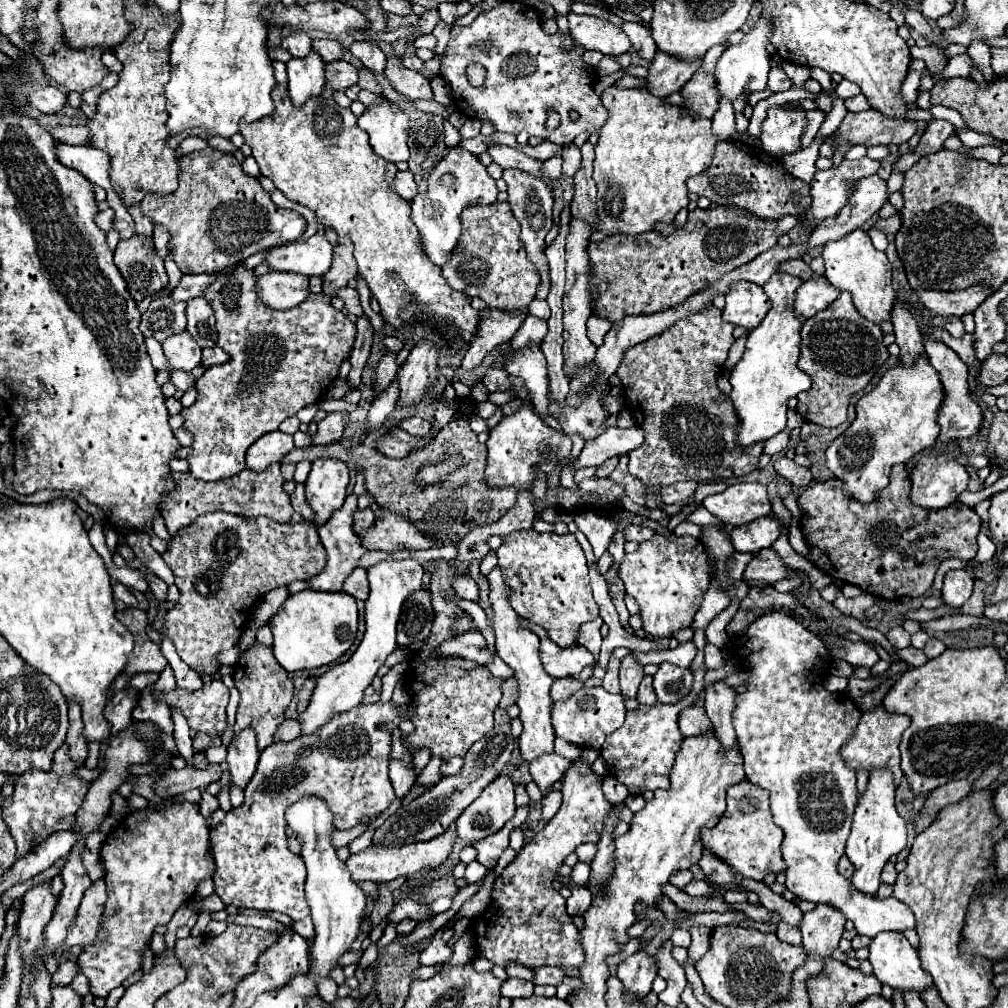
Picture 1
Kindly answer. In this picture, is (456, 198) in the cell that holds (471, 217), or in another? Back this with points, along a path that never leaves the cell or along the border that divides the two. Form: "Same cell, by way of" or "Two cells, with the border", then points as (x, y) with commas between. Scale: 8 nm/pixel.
Two cells, with the border (445, 265), (451, 258), (452, 250), (456, 249), (460, 239), (460, 214), (462, 210), (468, 206), (486, 205), (497, 201)

